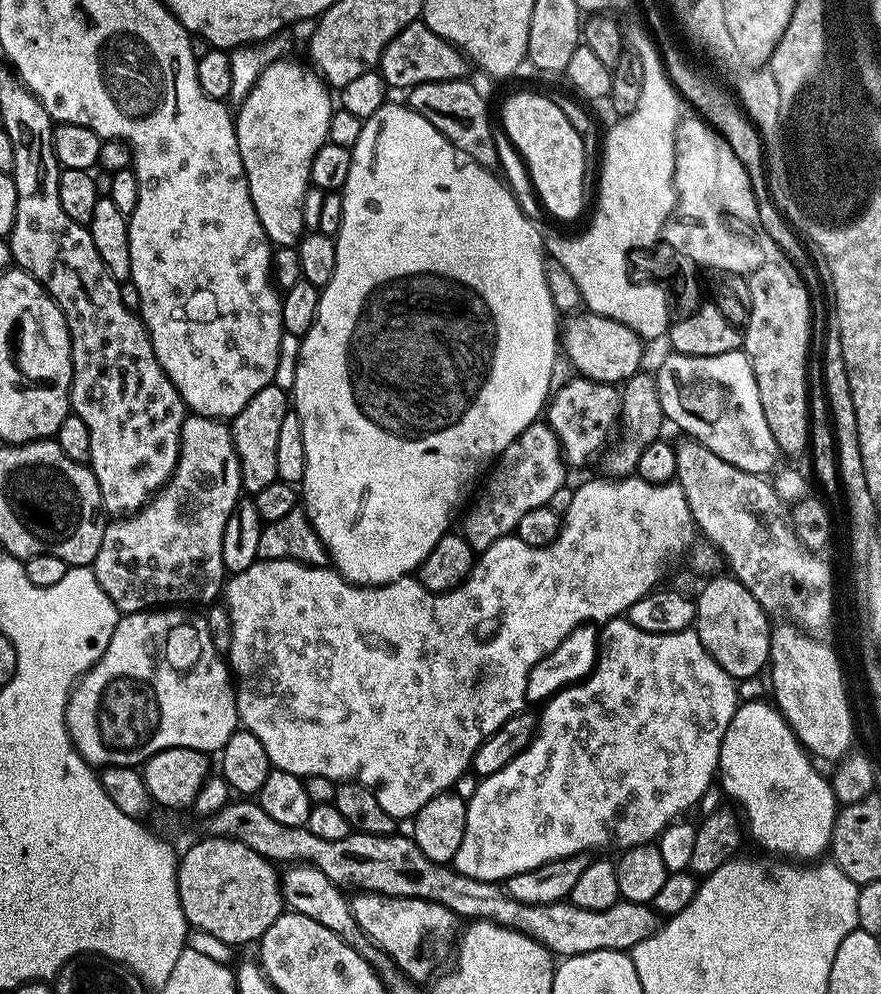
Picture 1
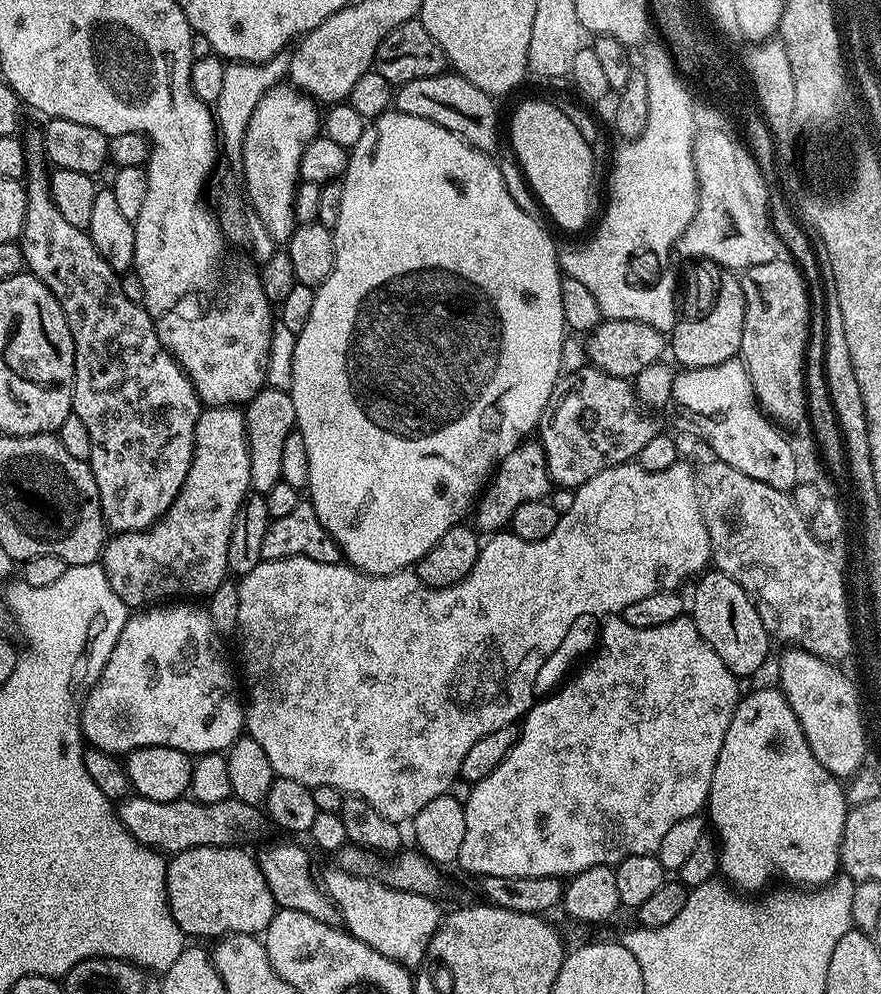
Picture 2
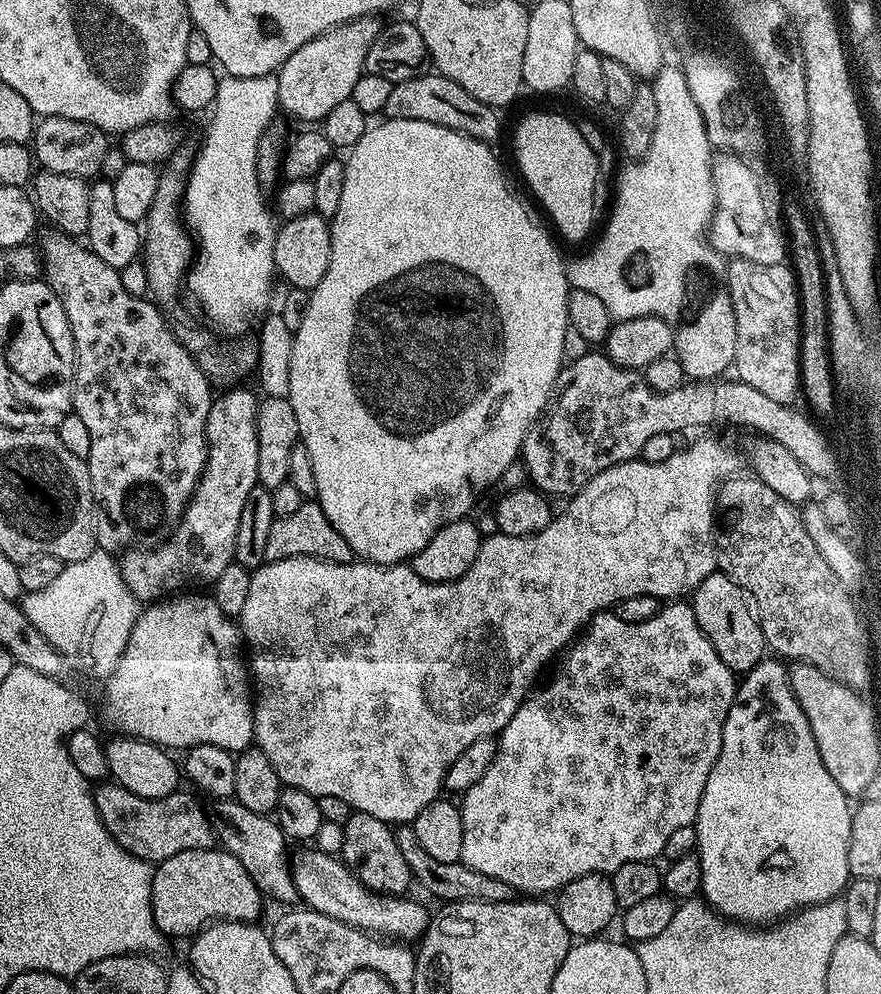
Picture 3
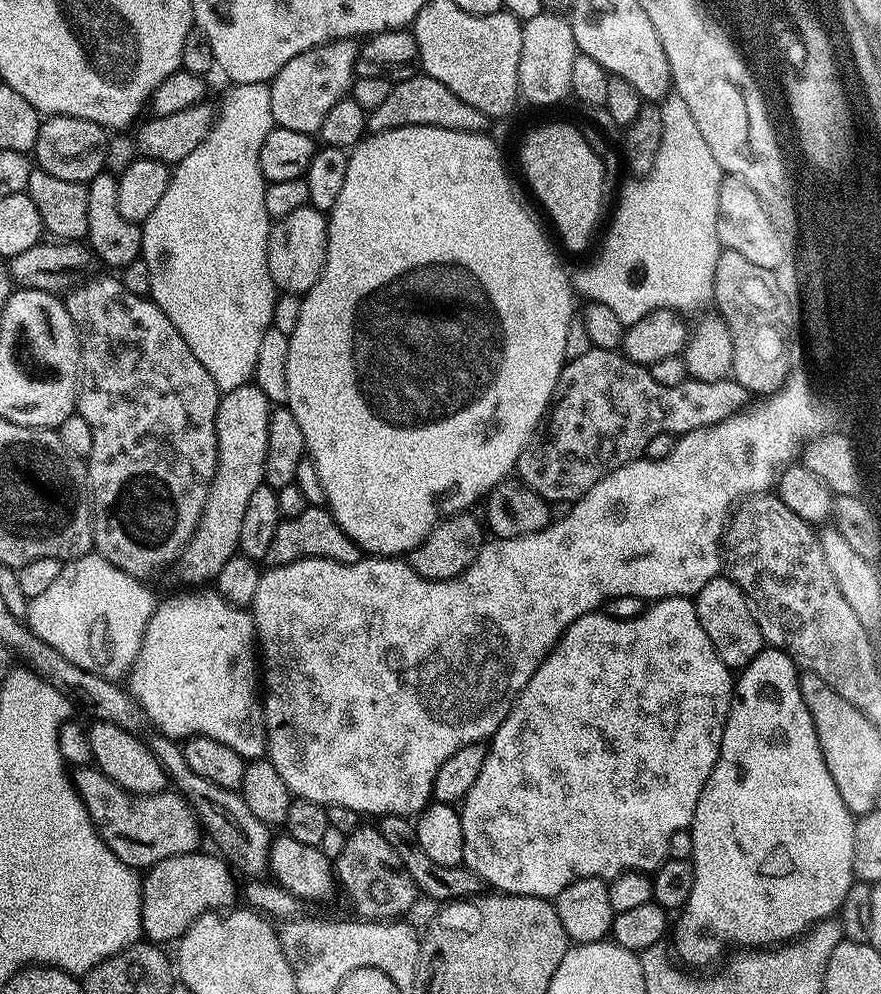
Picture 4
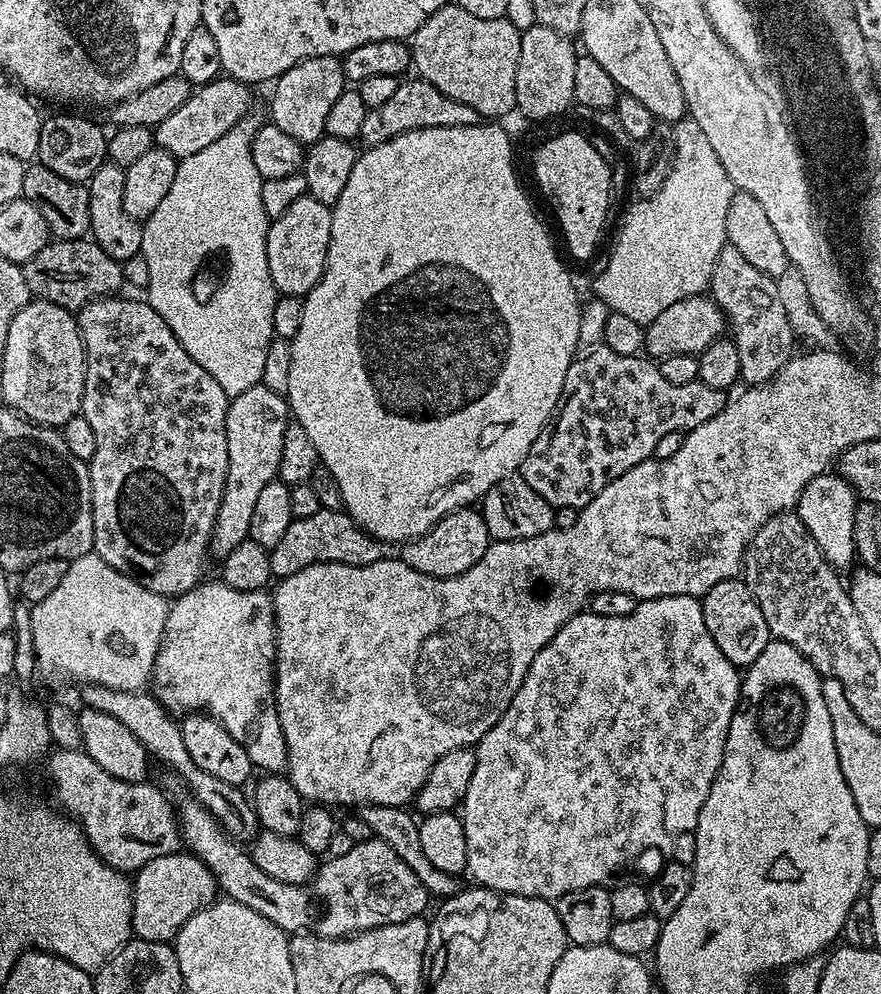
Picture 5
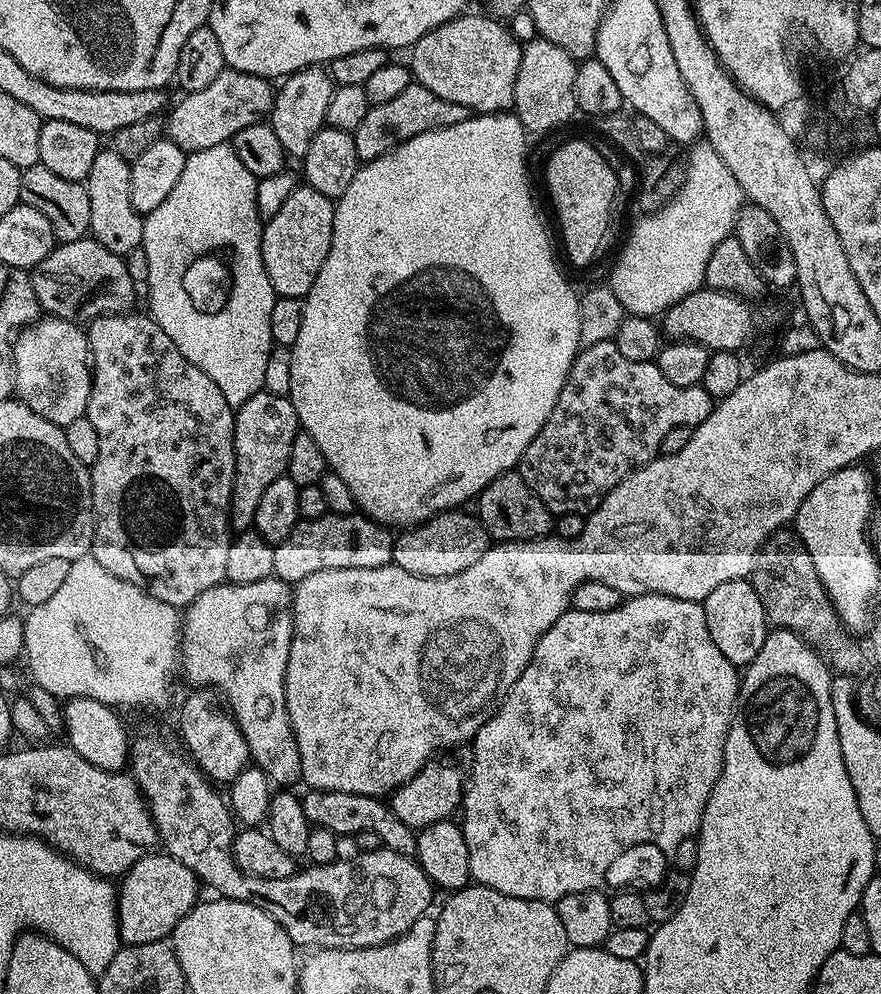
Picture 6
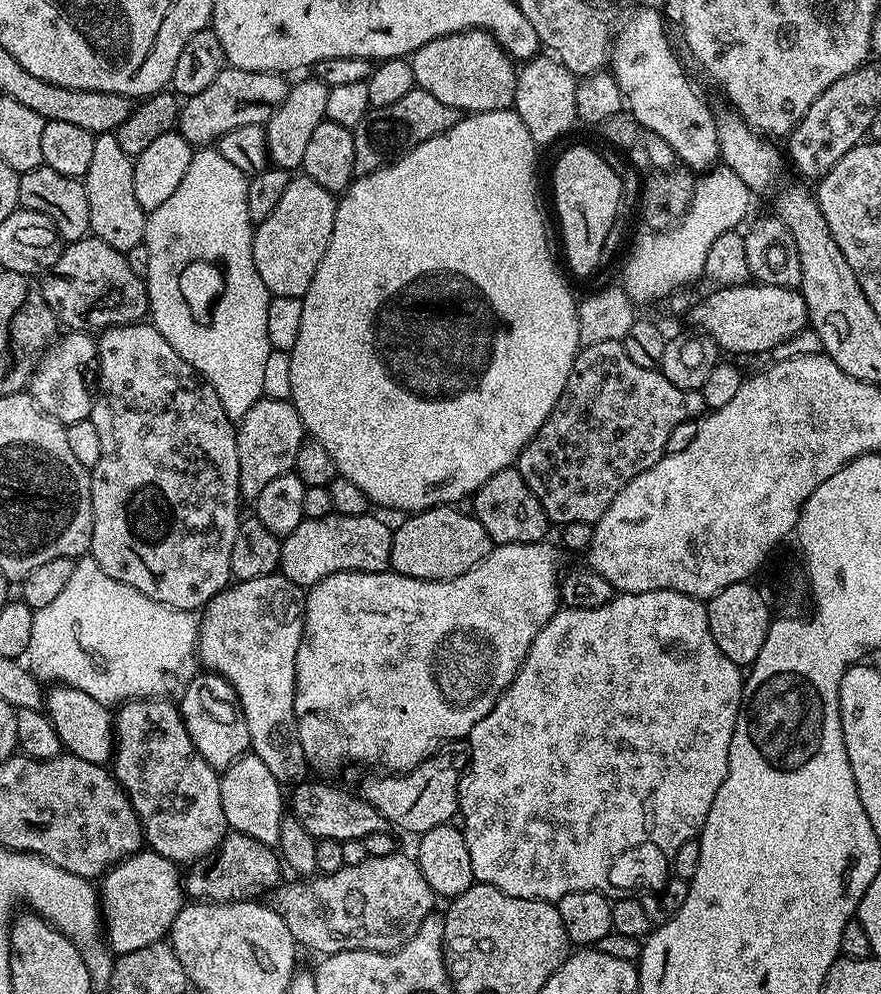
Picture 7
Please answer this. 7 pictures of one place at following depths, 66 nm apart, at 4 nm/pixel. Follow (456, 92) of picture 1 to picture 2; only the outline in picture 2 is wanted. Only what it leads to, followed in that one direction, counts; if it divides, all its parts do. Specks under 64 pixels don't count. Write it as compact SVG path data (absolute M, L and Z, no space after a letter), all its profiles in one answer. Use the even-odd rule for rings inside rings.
M446 70L440 76L414 78L414 82L399 85L394 92L395 111L414 114L414 118L426 118L462 138L472 148L489 154L495 153L496 143L502 136L502 124L496 117L497 101L488 93L478 90L474 82Z

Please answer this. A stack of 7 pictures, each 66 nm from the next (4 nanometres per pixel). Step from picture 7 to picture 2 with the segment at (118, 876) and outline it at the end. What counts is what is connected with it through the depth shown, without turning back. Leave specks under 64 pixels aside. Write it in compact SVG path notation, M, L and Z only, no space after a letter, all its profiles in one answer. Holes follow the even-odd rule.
M198 846L175 853L168 860L166 894L168 895L170 914L174 918L174 922L178 922L181 932L188 938L192 938L192 936L223 938L238 934L247 936L263 934L278 911L274 902L274 894L270 894L270 886L266 886L266 878L262 874L257 857L243 852L240 846L222 848Z

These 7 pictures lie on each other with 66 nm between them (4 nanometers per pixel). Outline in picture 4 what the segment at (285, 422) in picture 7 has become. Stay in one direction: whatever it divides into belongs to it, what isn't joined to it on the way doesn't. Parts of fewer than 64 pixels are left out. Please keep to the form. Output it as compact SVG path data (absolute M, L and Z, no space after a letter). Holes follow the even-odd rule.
M254 382L238 386L238 390L230 390L223 393L216 415L216 437L218 438L218 462L214 482L210 486L208 501L204 507L204 513L200 519L200 525L196 533L190 538L190 542L184 547L184 553L180 555L178 569L180 576L185 580L185 585L200 586L203 580L215 581L218 570L230 562L232 556L237 555L240 547L240 535L242 534L242 518L246 515L246 506L250 503L250 497L254 490L264 483L264 471L266 470L266 454L270 446L270 418L272 417L273 403L262 394L262 390Z

